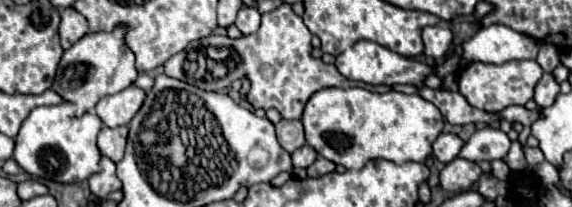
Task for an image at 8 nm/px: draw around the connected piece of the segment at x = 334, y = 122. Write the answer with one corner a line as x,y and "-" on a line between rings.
323,88
311,96
303,112
305,138
311,148
323,158
345,166
347,170
361,170
369,160
425,162
433,156
433,142
443,130
443,116
431,102
419,94
403,92
369,92
365,88

